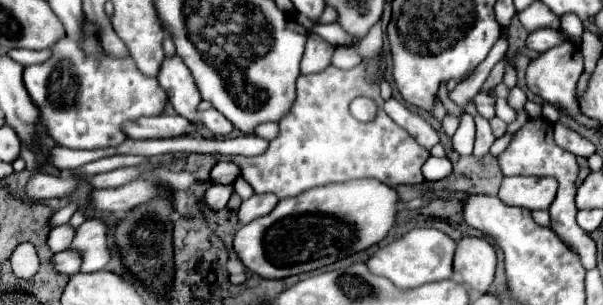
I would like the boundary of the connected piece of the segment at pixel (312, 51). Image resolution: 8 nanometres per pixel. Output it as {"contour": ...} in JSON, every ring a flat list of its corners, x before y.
{"contour":[[310,32,308,42,306,42,306,50,302,56,300,72,312,74,312,72,324,70,326,66,330,66,330,44,324,38,320,38,316,32]]}

